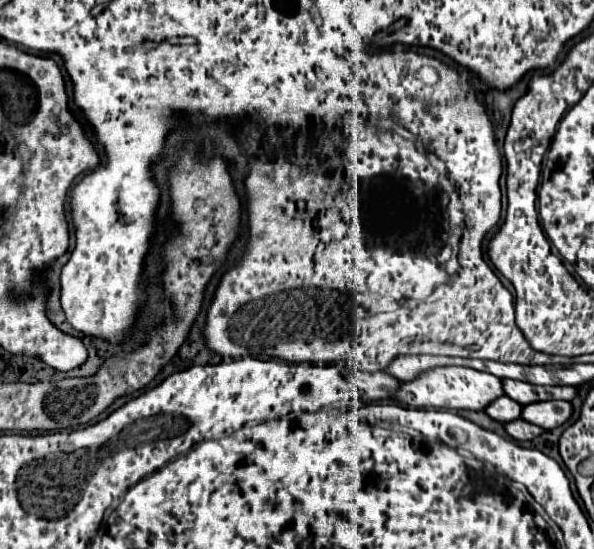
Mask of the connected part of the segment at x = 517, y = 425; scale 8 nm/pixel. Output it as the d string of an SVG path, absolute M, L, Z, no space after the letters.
M523 419L509 421L509 423L505 423L503 427L505 427L505 431L507 431L513 439L517 439L517 441L531 441L531 439L535 439L537 435L543 433L541 427L537 427L537 425L533 425L533 423L527 423L527 421L523 421Z

